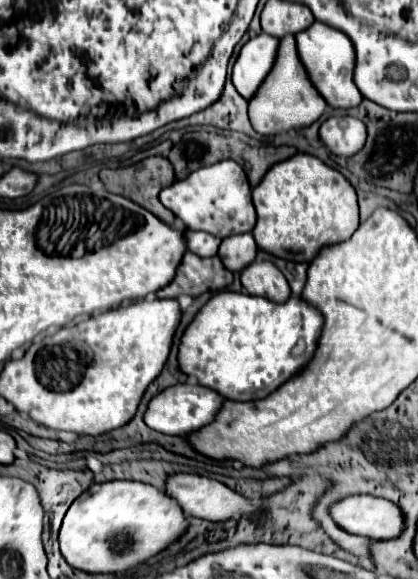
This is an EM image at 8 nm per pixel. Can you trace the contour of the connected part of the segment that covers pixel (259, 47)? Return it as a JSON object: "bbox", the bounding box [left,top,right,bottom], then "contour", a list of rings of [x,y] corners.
{"bbox":[232,32,278,100],"contour":[[[264,32],[242,46],[232,70],[232,82],[236,90],[242,96],[246,96],[246,100],[250,100],[256,94],[256,90],[272,70],[276,52],[278,38]]]}

